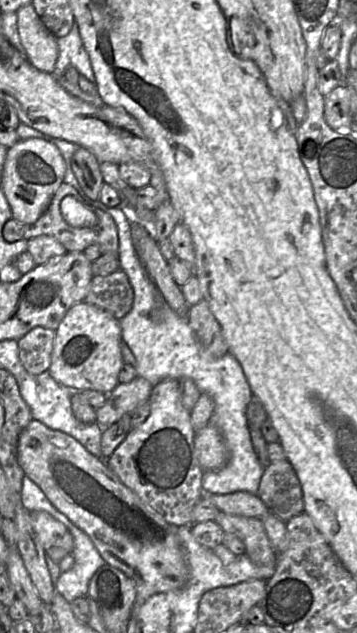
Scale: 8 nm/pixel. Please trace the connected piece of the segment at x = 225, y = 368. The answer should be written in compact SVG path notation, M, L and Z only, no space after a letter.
M21 122L16 133L20 139L39 138L55 145L65 163L63 182L74 187L87 203L103 210L113 218L118 230L120 269L127 274L134 291L132 309L120 319L122 338L136 358L135 369L138 376L144 377L153 386L167 379L191 378L201 393L208 394L213 399L214 410L211 422L220 430L229 458L222 468L203 472L203 493L229 494L246 491L258 495L261 477L266 467L260 463L251 441L246 409L253 395L236 358L229 352L220 358L213 358L208 354L191 328L188 315L187 317L179 315L164 300L137 254L132 239L130 212L120 206L108 207L99 199L92 200L85 195L71 166L73 154L79 146L64 139L50 137Z

